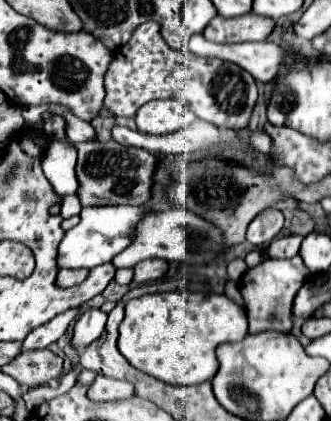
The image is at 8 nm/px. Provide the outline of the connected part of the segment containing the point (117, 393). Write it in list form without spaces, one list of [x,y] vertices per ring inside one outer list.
[[[98,375],[96,381],[88,389],[88,399],[92,401],[114,401],[128,399],[134,395],[134,387],[128,381],[116,381],[112,377]]]

